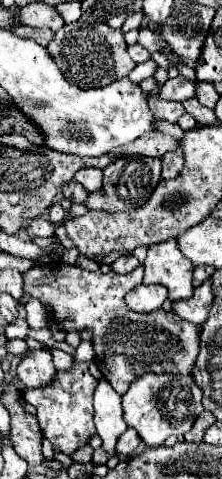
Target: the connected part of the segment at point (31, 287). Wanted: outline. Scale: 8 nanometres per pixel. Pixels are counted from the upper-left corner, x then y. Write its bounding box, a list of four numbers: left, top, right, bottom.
[24,262,200,394]

